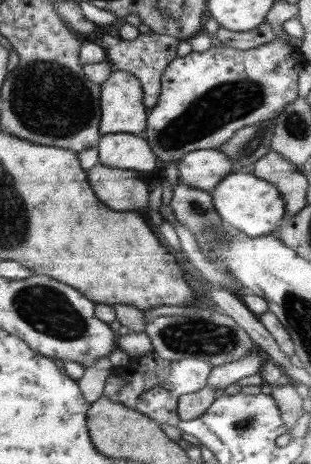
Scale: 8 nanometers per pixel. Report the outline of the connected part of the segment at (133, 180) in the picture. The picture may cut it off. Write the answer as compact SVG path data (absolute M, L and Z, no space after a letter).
M101 162L88 171L88 182L99 201L114 211L148 208L149 189L139 173L110 168Z

